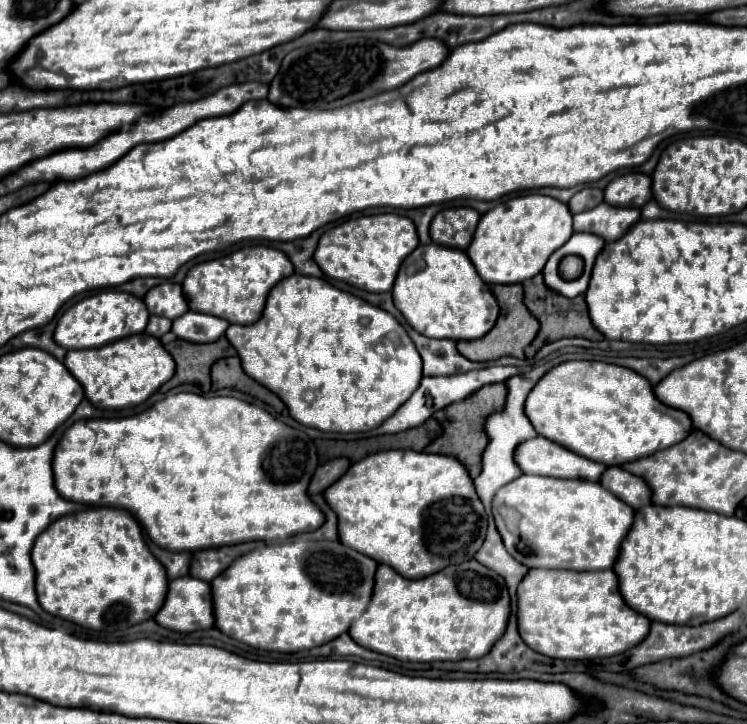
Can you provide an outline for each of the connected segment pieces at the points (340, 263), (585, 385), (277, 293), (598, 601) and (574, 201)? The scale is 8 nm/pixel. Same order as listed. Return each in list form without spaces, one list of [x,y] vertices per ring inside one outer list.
[[[379,214],[347,220],[319,238],[315,250],[317,266],[331,278],[345,280],[367,292],[389,292],[401,262],[419,246],[415,224],[399,214]]]
[[[589,360],[563,362],[551,368],[527,396],[525,414],[539,436],[605,466],[621,466],[665,450],[685,440],[693,430],[685,412],[657,400],[645,376],[617,364]]]
[[[293,274],[267,296],[263,316],[249,326],[231,324],[225,332],[237,350],[243,370],[275,392],[299,424],[323,432],[369,432],[381,426],[419,386],[422,359],[405,328],[385,310],[347,294],[323,278]]]
[[[529,570],[517,594],[521,638],[529,648],[551,658],[589,660],[617,656],[643,642],[651,628],[649,618],[625,604],[613,570]]]
[[[583,188],[569,200],[569,210],[571,210],[571,214],[579,214],[579,212],[585,212],[585,210],[601,204],[601,202],[603,202],[603,190]]]

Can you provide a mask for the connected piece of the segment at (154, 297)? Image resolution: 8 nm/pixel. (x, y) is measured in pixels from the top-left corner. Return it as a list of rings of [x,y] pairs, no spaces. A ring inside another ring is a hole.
[[[163,282],[155,288],[151,288],[145,298],[143,298],[149,314],[153,316],[165,316],[165,318],[179,318],[181,314],[185,314],[187,308],[187,300],[183,296],[183,290],[179,284],[173,282]]]

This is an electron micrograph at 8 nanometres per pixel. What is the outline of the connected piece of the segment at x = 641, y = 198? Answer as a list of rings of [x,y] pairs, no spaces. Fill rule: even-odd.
[[[641,172],[617,176],[605,188],[605,202],[611,206],[643,208],[651,198],[651,176]]]

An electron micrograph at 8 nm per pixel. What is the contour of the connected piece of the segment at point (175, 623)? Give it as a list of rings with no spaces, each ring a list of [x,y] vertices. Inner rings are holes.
[[[191,576],[171,580],[165,604],[155,614],[155,622],[175,632],[213,628],[215,618],[211,584]]]

